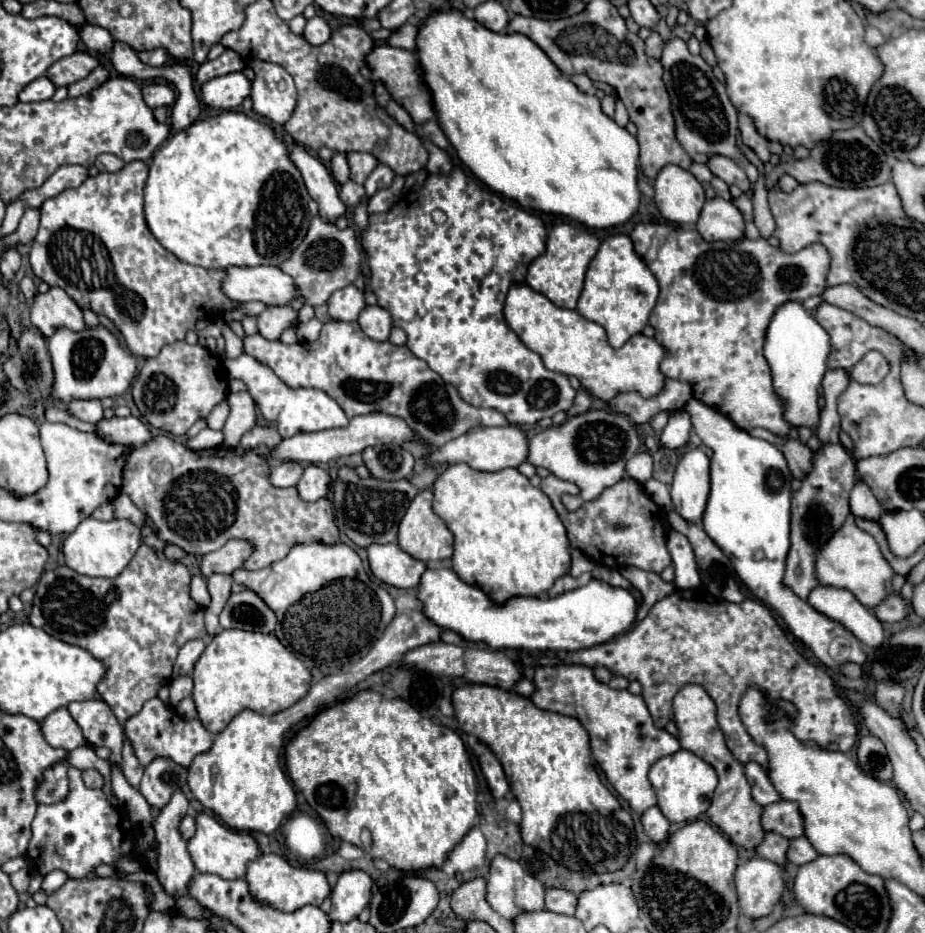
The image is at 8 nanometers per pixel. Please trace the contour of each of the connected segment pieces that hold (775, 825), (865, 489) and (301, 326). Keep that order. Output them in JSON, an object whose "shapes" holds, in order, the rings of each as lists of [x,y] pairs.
{"shapes":[[[[778,801],[766,805],[762,809],[762,827],[764,831],[774,831],[788,839],[804,835],[804,821],[800,809],[792,801]]],[[[856,481],[852,493],[850,493],[850,511],[856,517],[878,521],[882,515],[882,507],[876,501],[876,497],[870,493],[870,487],[864,481]]],[[[312,317],[308,323],[298,321],[296,327],[298,327],[298,339],[316,341],[316,339],[318,339],[318,327],[322,327],[322,323],[320,323],[316,317]]]]}

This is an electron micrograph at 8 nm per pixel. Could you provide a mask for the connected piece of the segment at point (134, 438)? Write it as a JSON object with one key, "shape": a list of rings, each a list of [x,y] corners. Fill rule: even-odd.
{"shape":[[[112,417],[110,421],[102,419],[98,423],[98,431],[96,431],[102,439],[110,441],[110,443],[118,443],[118,445],[124,445],[126,449],[134,451],[142,445],[146,445],[146,441],[152,441],[154,435],[152,431],[144,425],[142,419],[138,417]]]}

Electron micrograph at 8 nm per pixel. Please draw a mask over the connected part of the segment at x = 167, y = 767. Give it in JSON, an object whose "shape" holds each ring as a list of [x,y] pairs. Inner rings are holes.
{"shape":[[[156,757],[146,769],[140,781],[140,793],[152,805],[162,809],[176,789],[186,787],[186,767],[166,759]]]}

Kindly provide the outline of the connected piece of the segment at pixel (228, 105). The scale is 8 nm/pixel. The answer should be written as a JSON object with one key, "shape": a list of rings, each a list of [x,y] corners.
{"shape":[[[242,71],[210,79],[200,89],[200,99],[214,109],[236,109],[250,95],[250,81]]]}

